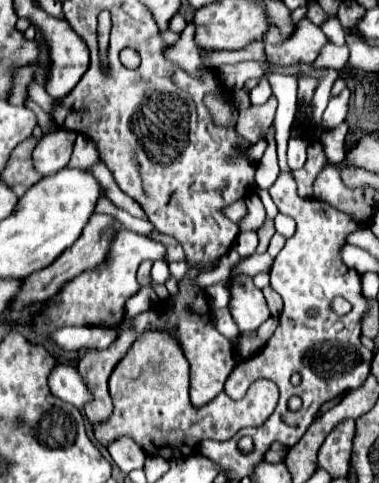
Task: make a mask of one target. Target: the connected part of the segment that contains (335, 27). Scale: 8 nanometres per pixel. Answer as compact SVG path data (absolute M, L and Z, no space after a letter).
M330 17L326 23L321 25L321 29L332 43L337 45L345 44L343 26L337 17Z

